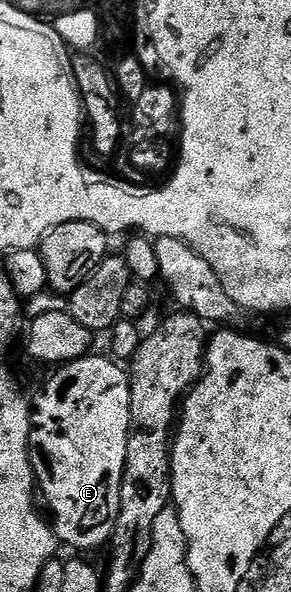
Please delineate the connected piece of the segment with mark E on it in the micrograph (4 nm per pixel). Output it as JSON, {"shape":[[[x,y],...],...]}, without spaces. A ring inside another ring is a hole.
{"shape":[[[88,354],[71,363],[56,367],[47,385],[33,400],[29,458],[35,471],[38,491],[51,507],[55,538],[60,545],[80,548],[87,554],[90,548],[108,543],[115,529],[121,506],[121,478],[125,470],[125,454],[131,437],[131,377],[126,367],[106,355]]]}

